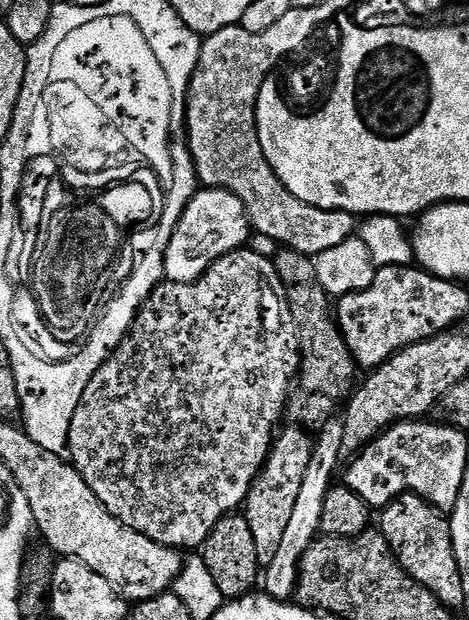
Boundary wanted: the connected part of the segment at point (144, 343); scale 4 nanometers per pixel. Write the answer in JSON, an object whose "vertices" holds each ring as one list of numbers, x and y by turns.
{"vertices":[[246,247,235,249,214,261,193,283,164,280,149,294,135,316,127,337,115,348,111,358,91,376,89,387,85,387,85,395,81,395,81,403,77,403,77,411,73,411,67,444,69,460,81,479,89,483,93,495,97,495,103,506,125,527,170,549,198,550,205,539,209,539,209,531,213,531,223,517,236,512,246,502,257,475,267,461,271,442,275,440,281,425,279,420,284,420,287,399,291,396,293,382,298,375,299,336,289,311,287,291,277,275,274,260,261,258]]}

